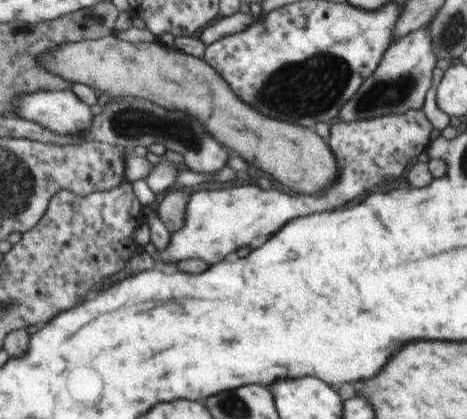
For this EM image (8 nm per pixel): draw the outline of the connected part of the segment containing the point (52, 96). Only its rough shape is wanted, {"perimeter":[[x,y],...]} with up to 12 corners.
{"perimeter":[[72,90],[22,95],[16,115],[62,136],[93,123]]}

